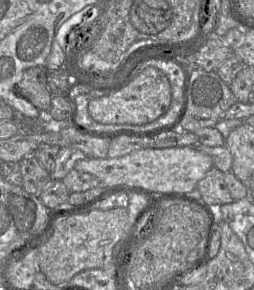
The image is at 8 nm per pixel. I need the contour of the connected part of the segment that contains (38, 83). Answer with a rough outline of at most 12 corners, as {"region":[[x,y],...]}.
{"region":[[26,69],[18,94],[42,113],[50,109],[47,69]]}

